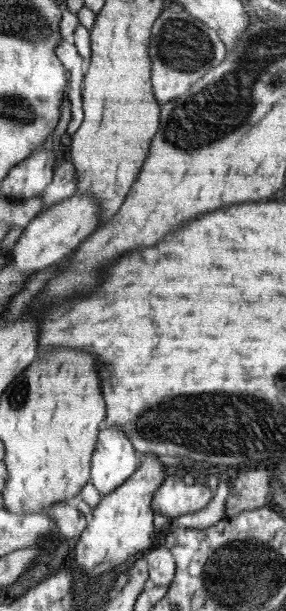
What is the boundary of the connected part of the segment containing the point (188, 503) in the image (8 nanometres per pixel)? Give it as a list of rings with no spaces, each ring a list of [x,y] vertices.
[[[169,475],[153,495],[153,512],[171,518],[179,518],[202,510],[212,500],[209,486],[194,482],[187,485],[182,477]]]

